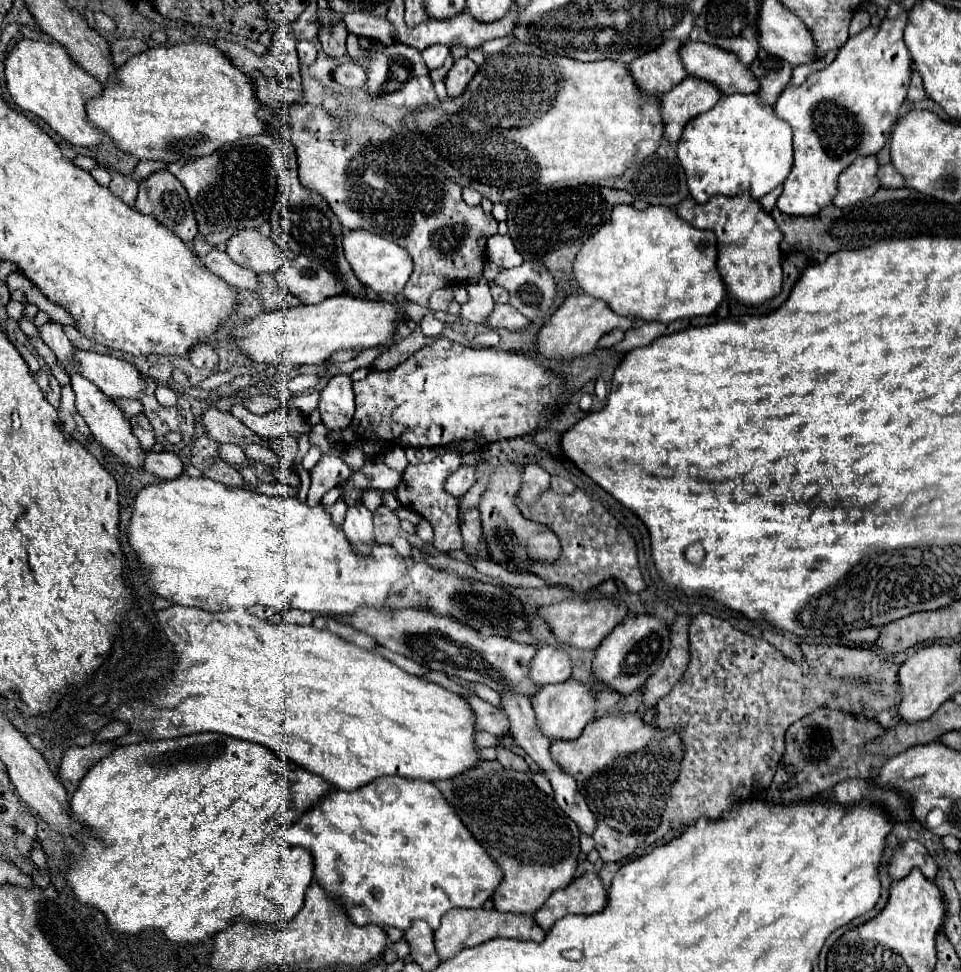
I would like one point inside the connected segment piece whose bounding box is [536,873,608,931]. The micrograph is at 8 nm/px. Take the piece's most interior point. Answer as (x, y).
(585, 895)

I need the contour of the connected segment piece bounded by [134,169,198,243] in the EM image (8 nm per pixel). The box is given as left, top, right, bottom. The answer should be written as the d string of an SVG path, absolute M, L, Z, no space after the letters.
M162 169L158 173L152 173L144 183L140 183L140 191L138 191L138 199L136 199L136 205L134 207L140 213L154 215L162 225L166 225L170 231L174 231L184 243L192 241L198 235L194 211L190 207L186 189L184 189L184 185L168 169Z

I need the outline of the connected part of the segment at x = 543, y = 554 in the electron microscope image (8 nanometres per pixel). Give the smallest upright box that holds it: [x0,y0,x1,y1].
[480,465,560,561]

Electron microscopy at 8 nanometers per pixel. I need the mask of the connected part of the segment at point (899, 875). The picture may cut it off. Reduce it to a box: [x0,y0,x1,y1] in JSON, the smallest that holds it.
[890,841,934,881]

